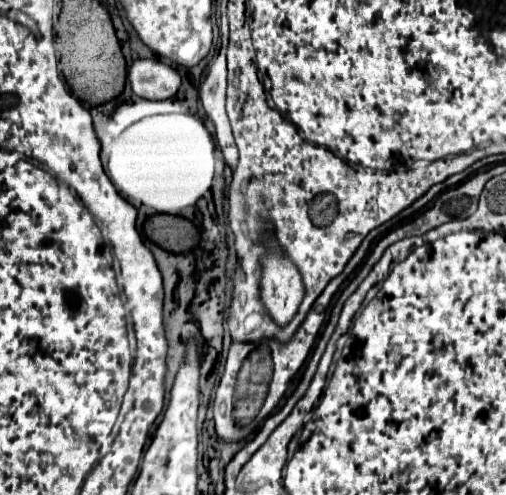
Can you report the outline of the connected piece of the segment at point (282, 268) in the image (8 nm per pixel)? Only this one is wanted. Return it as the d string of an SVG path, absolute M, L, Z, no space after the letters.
M270 243L270 253L262 263L262 301L278 325L286 325L302 301L304 287L296 267Z

